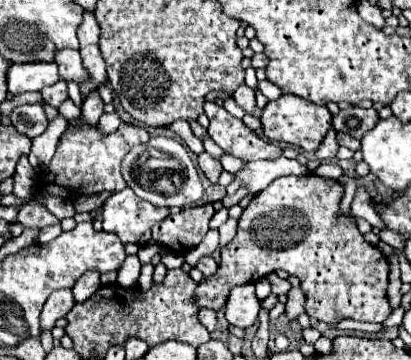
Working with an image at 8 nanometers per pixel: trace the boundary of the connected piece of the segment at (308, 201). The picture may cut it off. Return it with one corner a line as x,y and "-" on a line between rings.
300,175
300,177
278,177
268,185
262,193
254,195
250,205
238,219
238,233
236,237
220,249
220,267
214,277
204,277
196,291
194,299
200,309
220,311
226,305
228,291
236,285
256,283
278,269
296,275
302,283
300,287
306,291
306,313
324,323
338,323
342,319
356,319
356,321
370,321
370,323
384,323
386,317
392,313
392,307
386,299
388,287
388,259
384,253
366,243
356,227
354,215
340,215
340,201
344,197
342,183
334,179
324,179
318,175

